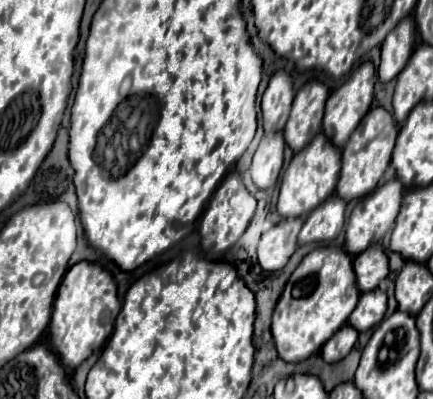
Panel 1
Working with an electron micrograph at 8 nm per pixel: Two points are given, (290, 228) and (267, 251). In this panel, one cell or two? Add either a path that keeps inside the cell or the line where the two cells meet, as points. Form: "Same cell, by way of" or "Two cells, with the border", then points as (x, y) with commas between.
Same cell, by way of (273, 234)

